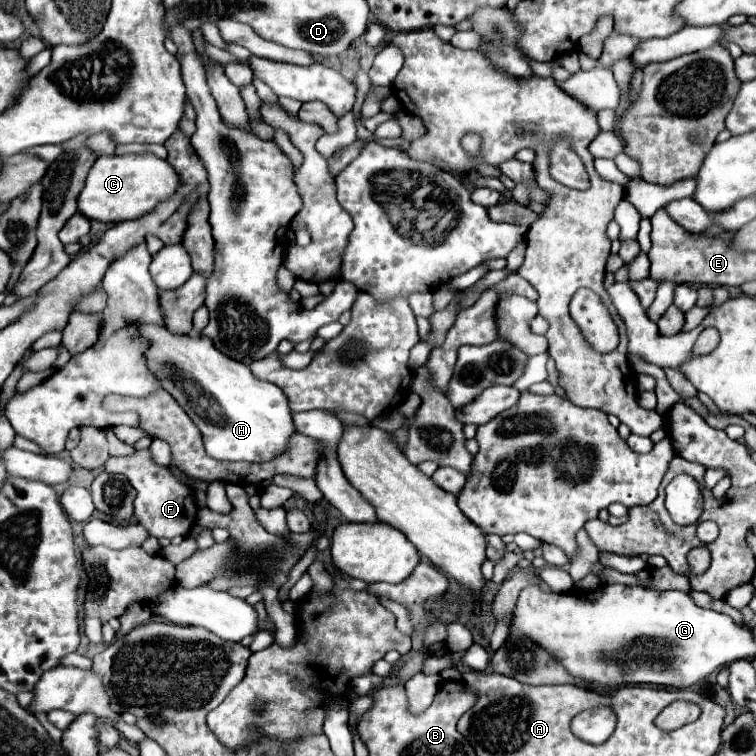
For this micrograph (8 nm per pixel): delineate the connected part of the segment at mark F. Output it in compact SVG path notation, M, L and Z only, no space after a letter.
M142 449L142 451L134 451L132 455L124 455L124 457L110 457L104 463L104 471L106 473L122 473L128 477L128 481L132 483L132 487L138 491L138 497L134 501L134 517L138 521L138 525L142 525L152 537L176 537L182 535L186 537L188 531L194 527L196 523L196 499L194 499L194 489L190 485L186 485L182 479L178 479L168 467L158 465L152 459L150 449Z

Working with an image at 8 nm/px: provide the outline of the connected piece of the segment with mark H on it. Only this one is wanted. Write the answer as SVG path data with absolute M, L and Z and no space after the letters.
M140 325L138 335L152 343L146 353L148 369L156 373L162 387L176 397L178 405L196 423L212 459L262 463L288 449L296 427L290 401L280 387L256 379L248 365L224 357L204 335L174 335L164 325Z

